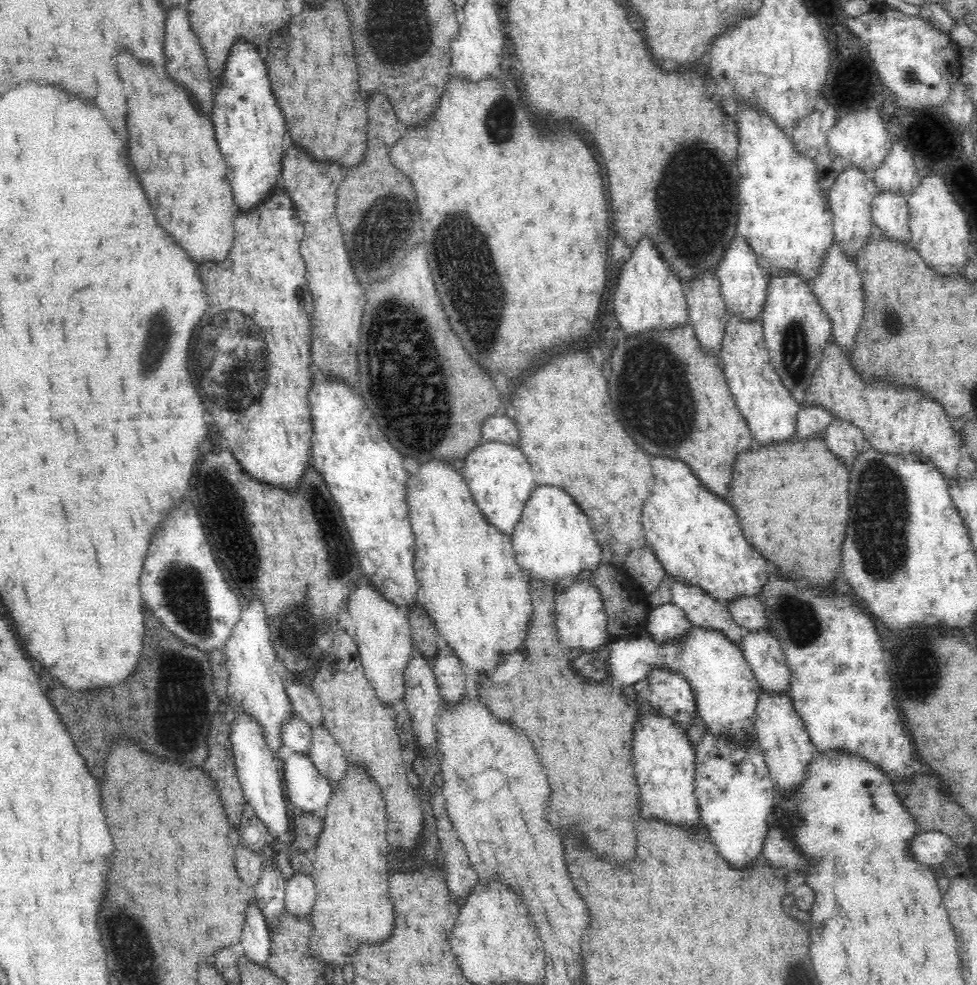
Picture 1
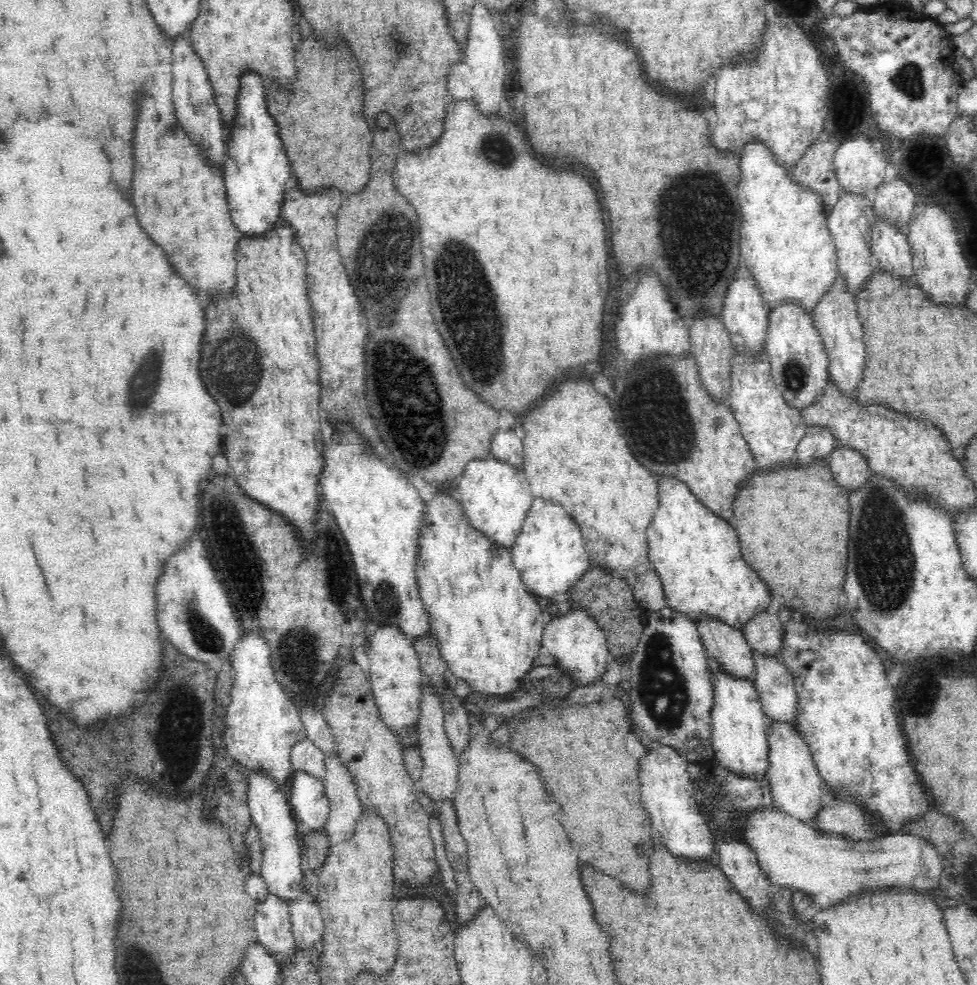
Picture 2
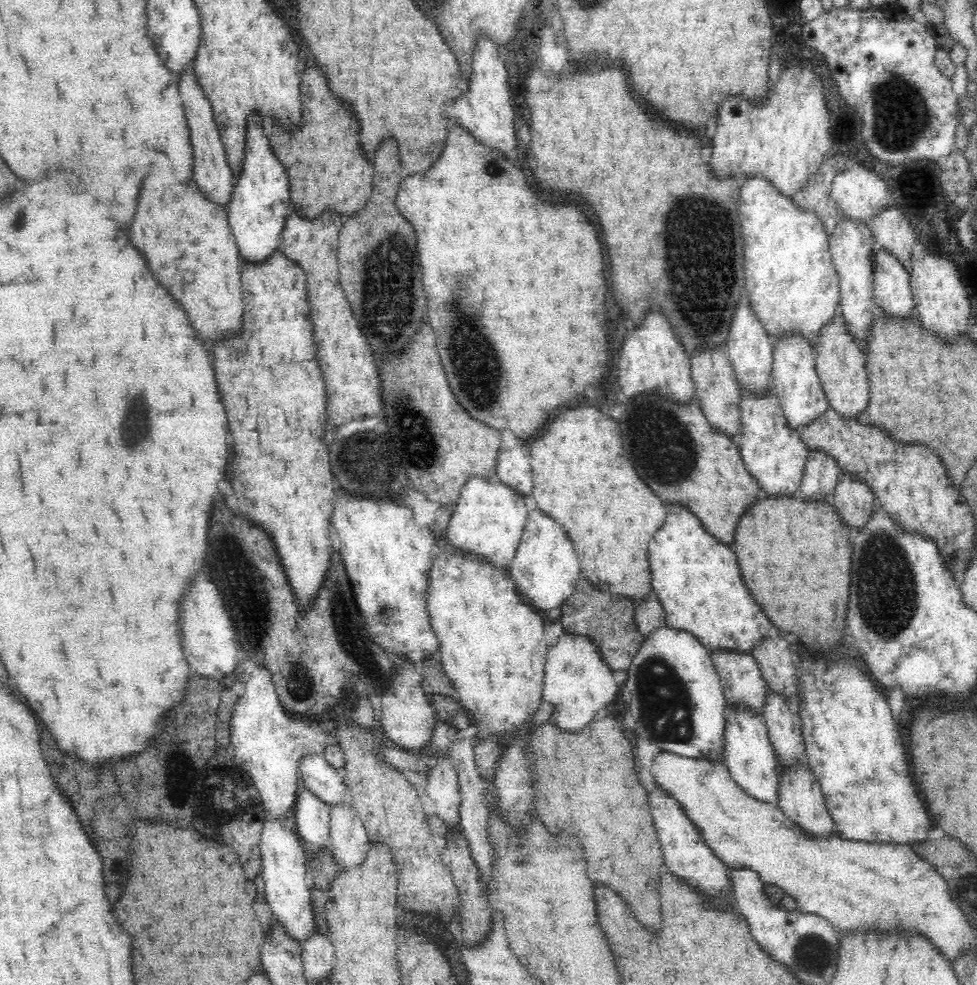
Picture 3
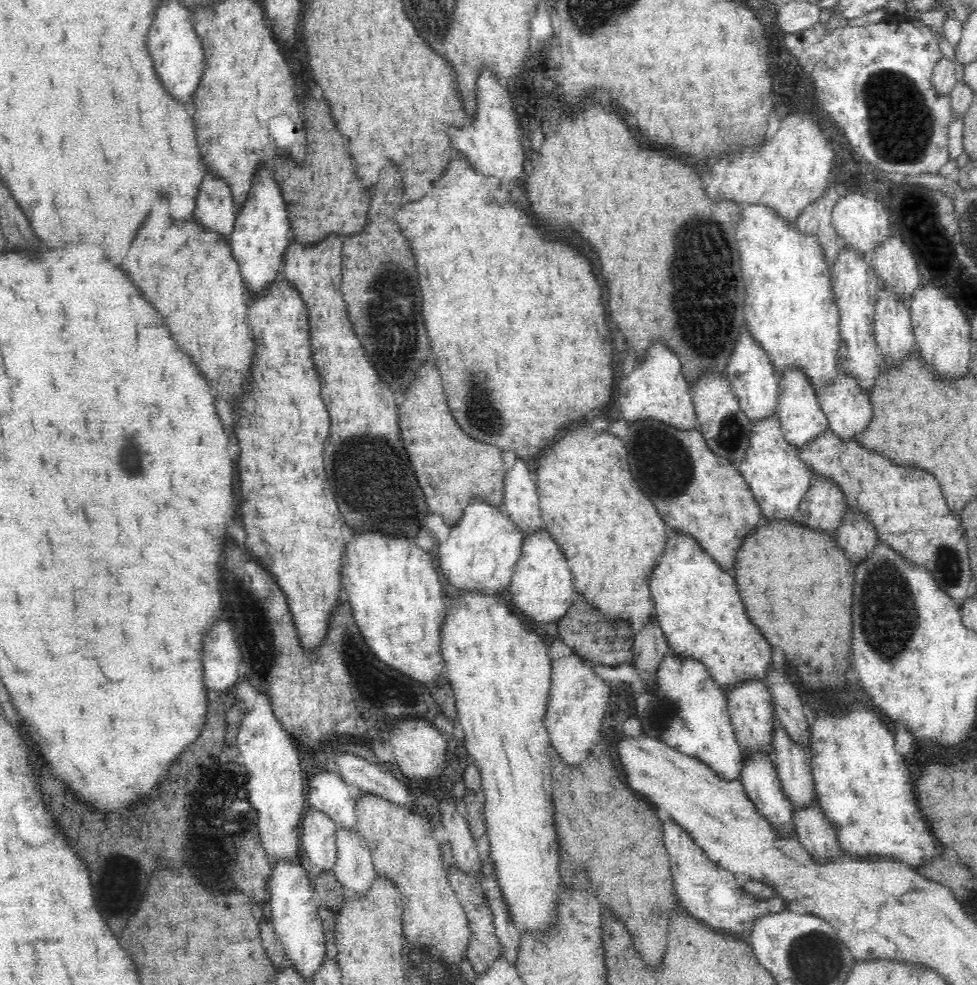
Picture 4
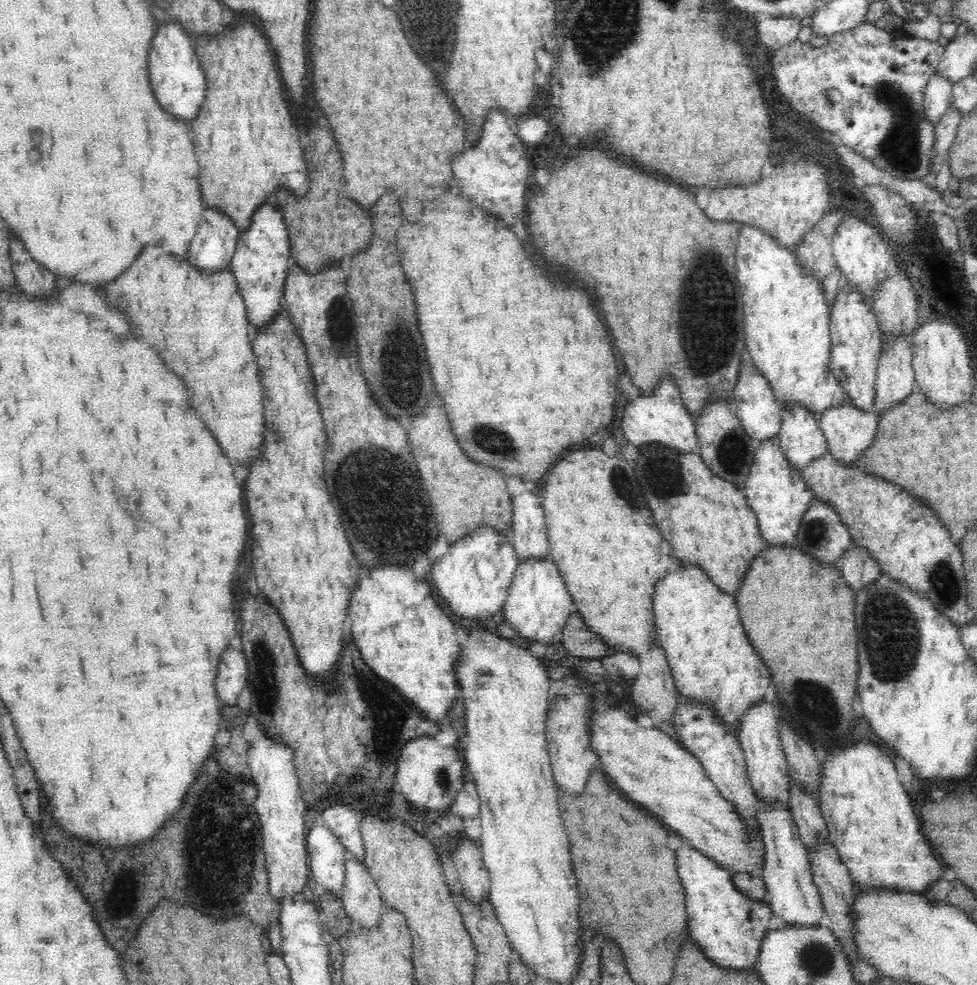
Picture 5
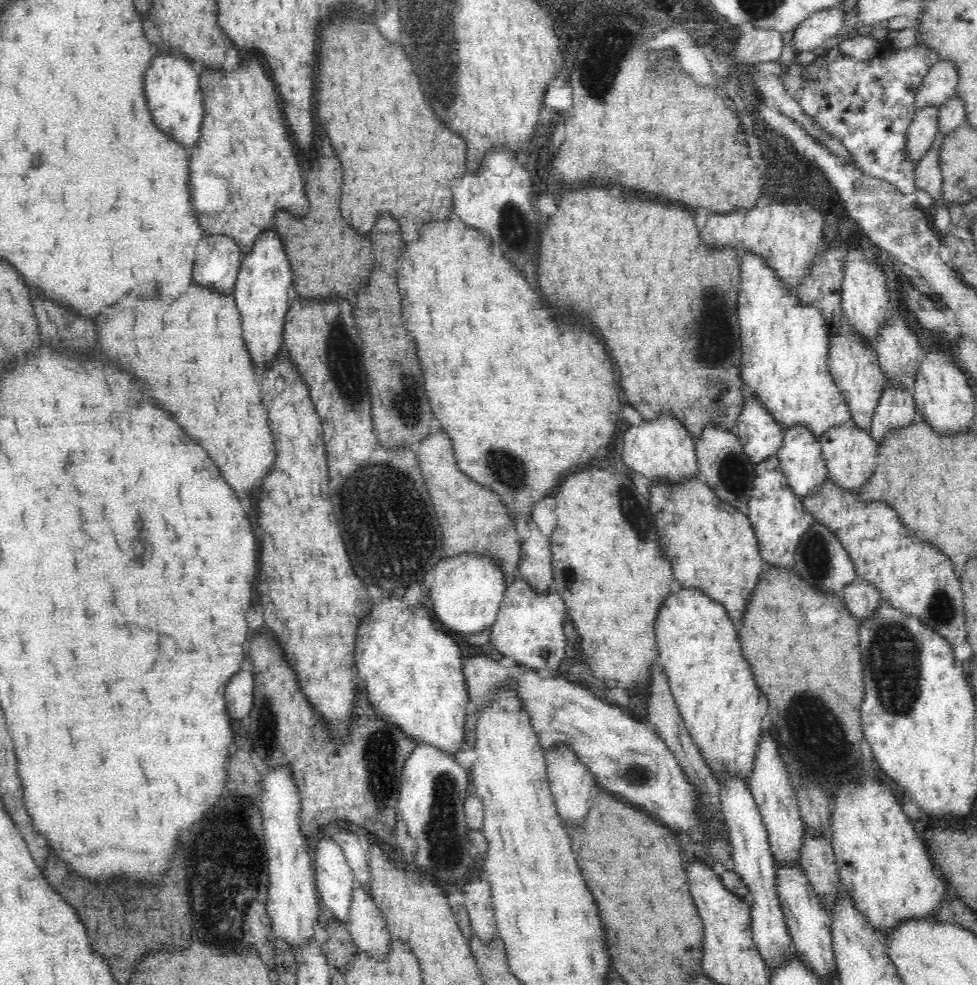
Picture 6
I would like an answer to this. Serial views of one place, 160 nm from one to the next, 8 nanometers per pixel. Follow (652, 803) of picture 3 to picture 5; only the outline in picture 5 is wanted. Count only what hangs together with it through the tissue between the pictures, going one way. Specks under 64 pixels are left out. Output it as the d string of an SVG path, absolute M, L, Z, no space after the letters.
M678 848L676 856L676 870L684 888L686 896L686 910L688 910L688 924L692 938L702 944L706 956L722 967L731 969L752 969L758 956L760 941L765 933L772 908L766 901L750 899L742 894L734 885L733 876L702 852L692 848Z

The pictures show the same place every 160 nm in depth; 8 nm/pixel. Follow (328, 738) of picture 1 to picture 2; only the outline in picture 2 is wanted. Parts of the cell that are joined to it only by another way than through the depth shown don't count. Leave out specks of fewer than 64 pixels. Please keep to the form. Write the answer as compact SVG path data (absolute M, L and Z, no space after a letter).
M336 751L323 753L323 761L324 774L320 779L330 803L330 812L324 829L331 840L339 839L340 836L349 835L353 831L361 802L354 779Z

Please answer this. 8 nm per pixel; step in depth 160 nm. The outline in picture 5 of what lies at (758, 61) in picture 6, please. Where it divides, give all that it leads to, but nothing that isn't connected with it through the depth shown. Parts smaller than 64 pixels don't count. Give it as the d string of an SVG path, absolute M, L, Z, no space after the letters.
M792 16L786 18L762 17L756 36L768 50L775 51L798 38L798 34L802 30L802 20L802 18Z

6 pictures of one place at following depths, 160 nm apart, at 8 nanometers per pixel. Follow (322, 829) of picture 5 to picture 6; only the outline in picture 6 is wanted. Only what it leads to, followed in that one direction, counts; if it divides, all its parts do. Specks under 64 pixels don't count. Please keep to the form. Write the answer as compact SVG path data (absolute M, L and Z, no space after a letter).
M322 836L316 842L312 869L317 896L334 916L346 923L352 902L353 873L342 848L330 836Z

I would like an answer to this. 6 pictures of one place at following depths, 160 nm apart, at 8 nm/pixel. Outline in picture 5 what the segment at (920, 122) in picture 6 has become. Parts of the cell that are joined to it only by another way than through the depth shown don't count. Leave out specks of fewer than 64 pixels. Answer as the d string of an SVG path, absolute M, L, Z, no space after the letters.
M934 73L927 82L924 93L924 104L928 119L934 123L950 108L954 93L953 84L948 77Z

